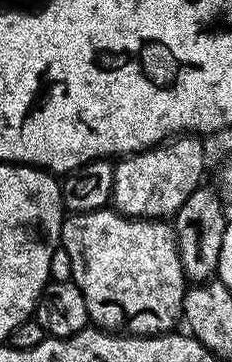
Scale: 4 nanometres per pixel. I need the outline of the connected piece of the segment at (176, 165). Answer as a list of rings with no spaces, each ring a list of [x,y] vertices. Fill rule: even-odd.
[[[178,135],[167,139],[153,149],[143,149],[141,153],[131,153],[119,160],[114,166],[112,183],[112,205],[123,217],[139,219],[170,219],[179,207],[192,195],[192,191],[203,184],[202,172],[208,168],[203,142],[194,135]]]

